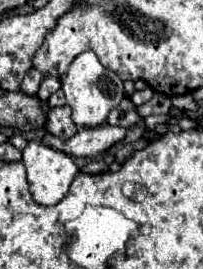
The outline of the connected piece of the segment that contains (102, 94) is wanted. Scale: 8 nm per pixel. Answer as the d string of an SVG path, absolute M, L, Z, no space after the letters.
M83 51L69 65L67 75L63 75L63 91L67 105L73 109L73 121L77 127L97 127L105 123L109 111L125 99L123 81L109 69L105 69L93 51Z

